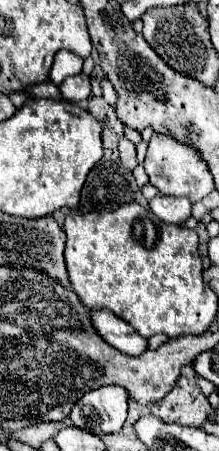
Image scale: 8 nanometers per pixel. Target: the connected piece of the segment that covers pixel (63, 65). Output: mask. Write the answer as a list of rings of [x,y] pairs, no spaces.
[[[58,51],[54,65],[52,65],[52,71],[50,71],[52,83],[60,85],[66,77],[82,73],[82,63],[84,63],[84,59],[80,59],[78,55],[72,55],[68,51]]]

